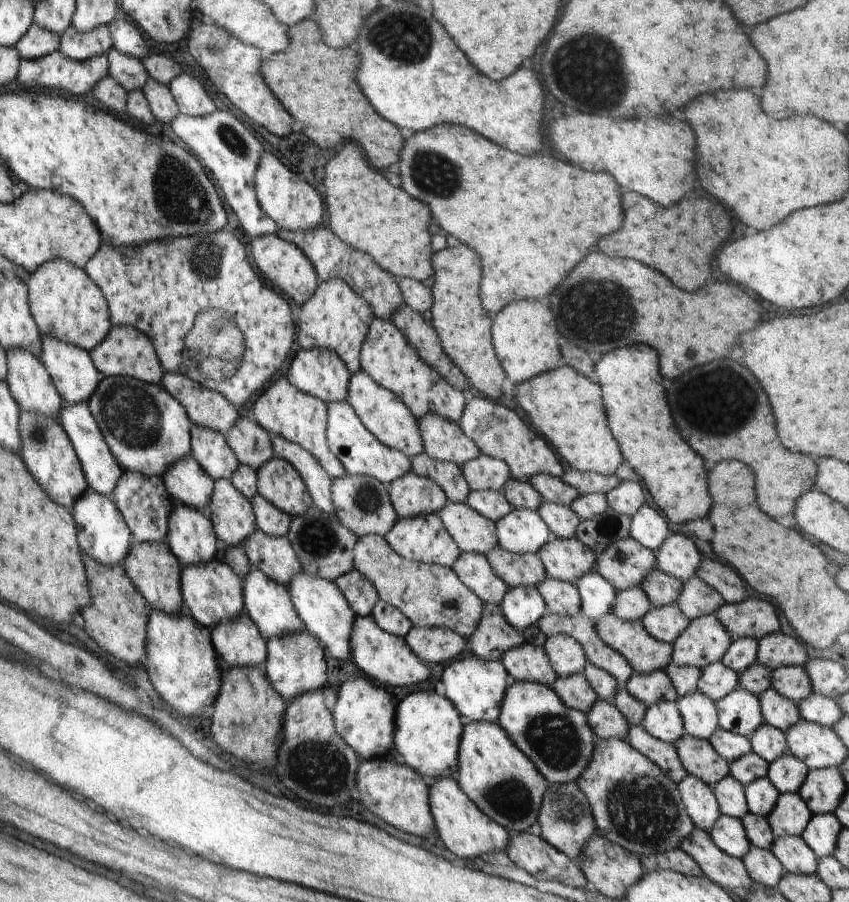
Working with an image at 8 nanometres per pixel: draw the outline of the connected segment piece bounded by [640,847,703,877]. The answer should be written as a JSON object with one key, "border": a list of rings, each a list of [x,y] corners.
{"border":[[[680,847],[654,854],[647,854],[640,859],[646,871],[662,869],[679,872],[688,877],[701,877],[703,875],[702,869],[696,864],[696,861]]]}

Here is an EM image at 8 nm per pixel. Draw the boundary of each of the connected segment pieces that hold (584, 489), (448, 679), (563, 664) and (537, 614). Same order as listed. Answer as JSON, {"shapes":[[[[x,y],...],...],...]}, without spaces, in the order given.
{"shapes":[[[[569,467],[565,469],[561,479],[567,485],[573,486],[580,494],[598,493],[606,495],[620,482],[615,474],[603,475],[593,472],[580,472]]],[[[476,655],[456,660],[452,664],[444,668],[442,673],[442,684],[446,688],[445,697],[456,707],[456,710],[461,714],[462,719],[465,721],[486,721],[489,723],[496,722],[501,704],[504,698],[506,689],[515,680],[509,676],[508,672],[504,668],[504,665],[500,661],[483,661]]],[[[558,633],[546,637],[543,647],[550,666],[558,677],[569,677],[583,672],[588,660],[584,649],[574,638]]],[[[509,587],[499,607],[504,613],[504,618],[522,632],[529,626],[536,625],[538,619],[547,614],[545,600],[536,587]]]]}

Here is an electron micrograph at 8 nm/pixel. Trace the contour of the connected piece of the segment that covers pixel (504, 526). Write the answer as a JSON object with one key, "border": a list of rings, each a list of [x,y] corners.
{"border":[[[513,508],[497,526],[497,541],[503,549],[513,553],[536,553],[554,535],[535,510]]]}

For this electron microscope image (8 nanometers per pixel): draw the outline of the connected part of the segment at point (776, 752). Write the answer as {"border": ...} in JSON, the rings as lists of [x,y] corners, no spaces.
{"border":[[[763,722],[749,739],[751,750],[766,762],[775,761],[788,752],[785,732]]]}

